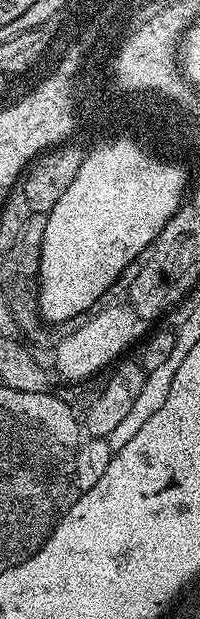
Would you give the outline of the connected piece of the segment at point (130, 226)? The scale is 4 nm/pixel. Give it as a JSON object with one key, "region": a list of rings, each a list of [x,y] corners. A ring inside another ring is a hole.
{"region":[[[120,139],[116,145],[111,145],[111,149],[102,149],[100,145],[96,144],[88,152],[87,157],[81,163],[81,171],[77,171],[73,183],[69,183],[69,187],[65,190],[65,195],[58,200],[57,205],[53,208],[51,225],[47,225],[47,229],[45,230],[43,271],[39,274],[37,308],[38,316],[44,322],[48,322],[50,317],[71,317],[71,313],[78,313],[83,317],[88,311],[94,309],[95,305],[109,291],[111,277],[115,277],[115,273],[125,271],[125,267],[129,267],[129,263],[133,263],[150,244],[158,241],[163,229],[175,214],[175,205],[179,201],[179,189],[183,189],[183,175],[184,172],[179,163],[170,165],[169,162],[162,161],[159,157],[150,157],[137,142],[127,141],[127,139]]]}

